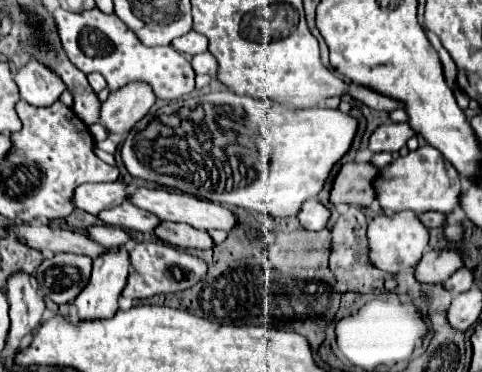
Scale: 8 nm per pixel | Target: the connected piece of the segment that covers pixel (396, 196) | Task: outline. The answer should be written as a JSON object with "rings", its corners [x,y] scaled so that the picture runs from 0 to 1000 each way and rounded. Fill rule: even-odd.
{"rings":[[[876,390],[863,406],[851,406],[842,422],[826,422],[813,444],[805,444],[793,470],[776,487],[776,503],[784,513],[784,540],[797,567],[913,567],[913,573],[942,573],[942,562],[954,546],[954,470],[938,449],[934,433],[917,422],[900,395]]]}

